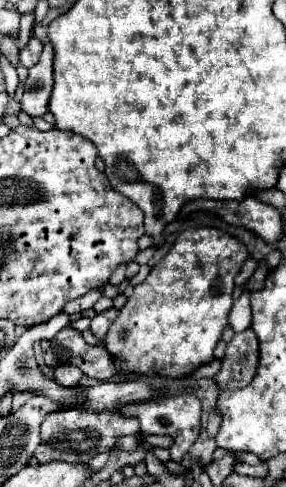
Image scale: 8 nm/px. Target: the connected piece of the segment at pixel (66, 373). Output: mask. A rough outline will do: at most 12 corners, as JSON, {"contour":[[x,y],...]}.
{"contour":[[59,365],[53,377],[59,385],[71,387],[79,383],[83,373],[73,365]]}

